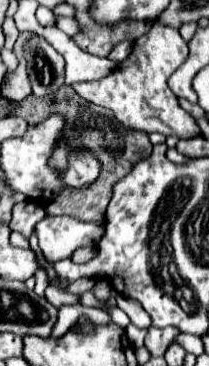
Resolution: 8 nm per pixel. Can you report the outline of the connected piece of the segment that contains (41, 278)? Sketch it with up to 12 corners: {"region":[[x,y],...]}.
{"region":[[39,267],[34,278],[35,293],[45,297],[45,289],[49,285],[44,268]]}

